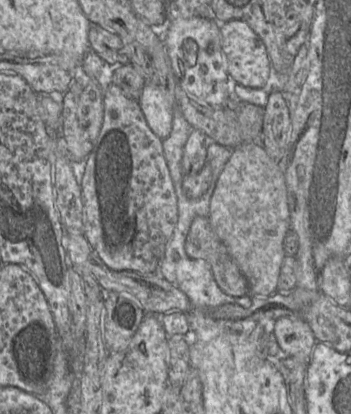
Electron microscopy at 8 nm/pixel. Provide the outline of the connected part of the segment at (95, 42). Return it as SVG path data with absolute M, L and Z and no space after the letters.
M91 23L88 31L90 48L111 66L130 63L120 37L98 24Z

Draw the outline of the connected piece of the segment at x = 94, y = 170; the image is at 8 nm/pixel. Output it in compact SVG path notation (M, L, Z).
M111 83L103 93L104 115L94 147L78 169L82 191L83 233L102 262L114 271L157 273L178 219L177 197L163 155L162 139L147 124L137 100Z

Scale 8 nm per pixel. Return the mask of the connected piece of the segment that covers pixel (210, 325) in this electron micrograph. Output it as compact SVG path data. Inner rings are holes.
M195 311L192 313L189 330L195 333L197 342L208 343L224 332L251 333L257 324L257 321L250 319L214 319L209 312Z

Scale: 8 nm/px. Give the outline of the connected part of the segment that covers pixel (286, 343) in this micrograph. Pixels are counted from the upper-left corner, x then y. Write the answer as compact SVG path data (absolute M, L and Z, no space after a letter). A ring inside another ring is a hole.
M282 316L272 324L272 331L282 351L297 360L309 362L317 340L309 324L300 316Z

